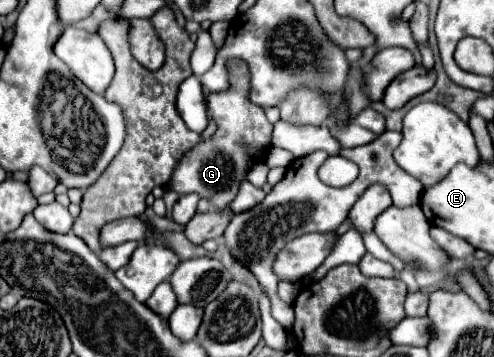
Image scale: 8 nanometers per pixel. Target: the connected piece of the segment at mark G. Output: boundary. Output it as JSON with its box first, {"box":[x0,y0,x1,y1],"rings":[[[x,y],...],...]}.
{"box":[170,60,272,210],"rings":[[[230,60],[230,88],[224,92],[216,92],[208,96],[208,104],[212,110],[212,116],[218,124],[218,130],[212,140],[198,142],[176,166],[170,188],[178,194],[198,192],[204,198],[210,198],[212,204],[222,210],[226,208],[238,192],[240,182],[246,176],[248,166],[254,160],[262,160],[266,150],[270,148],[270,134],[272,124],[268,122],[264,110],[248,100],[250,92],[250,68],[248,64],[242,64],[242,60]]]}

